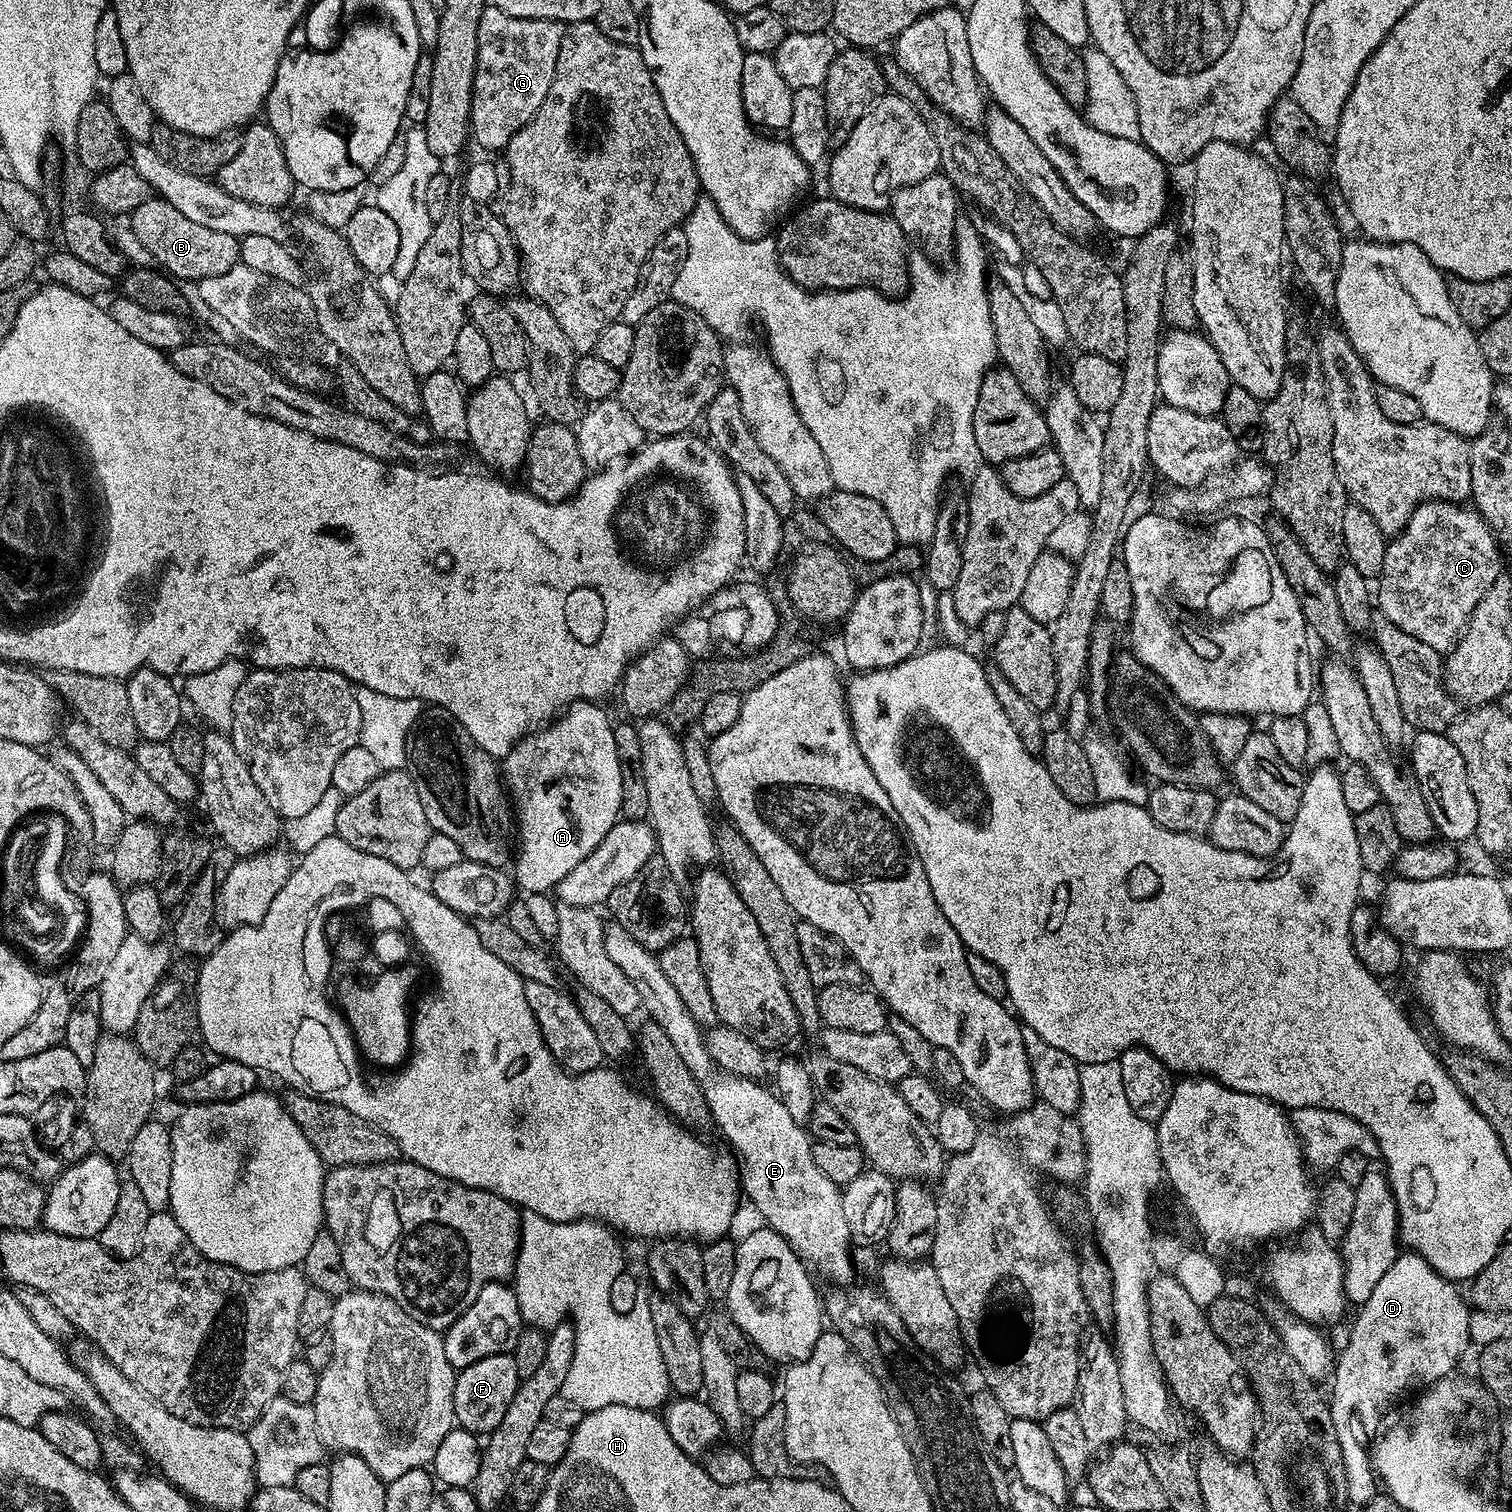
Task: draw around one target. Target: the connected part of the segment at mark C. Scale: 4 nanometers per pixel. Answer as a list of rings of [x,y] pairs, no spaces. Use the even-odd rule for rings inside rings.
[[[1427,500],[1425,504],[1416,507],[1404,531],[1389,539],[1386,562],[1382,562],[1378,577],[1379,611],[1384,612],[1386,618],[1394,622],[1394,626],[1412,632],[1418,642],[1426,642],[1426,646],[1436,652],[1447,654],[1456,647],[1467,629],[1468,620],[1474,614],[1478,602],[1482,602],[1486,590],[1490,590],[1490,586],[1494,586],[1496,579],[1501,576],[1500,551],[1502,545],[1496,539],[1496,533],[1475,507],[1451,500]],[[1411,600],[1412,612],[1404,605]]]

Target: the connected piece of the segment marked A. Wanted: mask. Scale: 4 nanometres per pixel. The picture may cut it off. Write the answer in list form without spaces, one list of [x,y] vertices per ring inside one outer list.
[[[577,700],[575,704],[568,705],[563,712],[559,713],[551,722],[545,723],[543,726],[537,727],[535,730],[529,731],[527,736],[523,736],[516,745],[510,749],[507,756],[502,760],[502,780],[506,785],[507,791],[510,793],[511,803],[514,805],[514,820],[518,825],[518,851],[514,856],[514,865],[516,864],[516,872],[514,871],[514,880],[517,885],[520,884],[525,889],[525,893],[533,892],[551,893],[558,882],[562,882],[562,878],[566,878],[566,874],[570,874],[570,870],[574,870],[574,866],[578,866],[578,862],[582,862],[582,858],[586,858],[586,854],[590,854],[602,842],[602,838],[606,838],[606,834],[610,834],[610,830],[621,819],[622,813],[622,766],[618,758],[618,746],[614,746],[614,724],[608,721],[606,713],[600,709],[599,703],[591,700]]]

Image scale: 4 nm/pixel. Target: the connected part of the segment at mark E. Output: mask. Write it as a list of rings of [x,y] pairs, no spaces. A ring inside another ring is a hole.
[[[615,922],[605,927],[604,945],[606,954],[614,958],[622,974],[634,982],[643,1011],[665,1028],[678,1057],[686,1062],[686,1070],[699,1082],[715,1127],[720,1127],[721,1134],[732,1143],[731,1151],[742,1165],[743,1195],[752,1199],[764,1219],[761,1221],[773,1228],[809,1269],[820,1271],[826,1279],[833,1280],[833,1285],[847,1285],[852,1276],[852,1256],[848,1251],[854,1248],[854,1241],[843,1210],[843,1191],[841,1185],[830,1182],[830,1178],[818,1170],[812,1153],[814,1140],[805,1125],[790,1116],[784,1101],[771,1087],[763,1088],[763,1083],[732,1076],[717,1067],[704,1045],[701,1025],[696,1023],[690,1010],[686,1010],[682,998],[678,998],[678,990],[674,990],[670,978],[662,974],[660,961],[653,953],[634,942]]]

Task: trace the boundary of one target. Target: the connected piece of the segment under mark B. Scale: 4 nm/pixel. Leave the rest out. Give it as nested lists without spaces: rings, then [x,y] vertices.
[[[161,198],[142,202],[142,206],[130,213],[131,220],[130,231],[137,245],[141,249],[144,247],[157,260],[155,263],[177,281],[198,282],[202,278],[212,278],[214,274],[224,274],[240,259],[240,241],[237,237],[198,226],[198,222],[190,222],[186,214],[174,210],[170,202]]]

